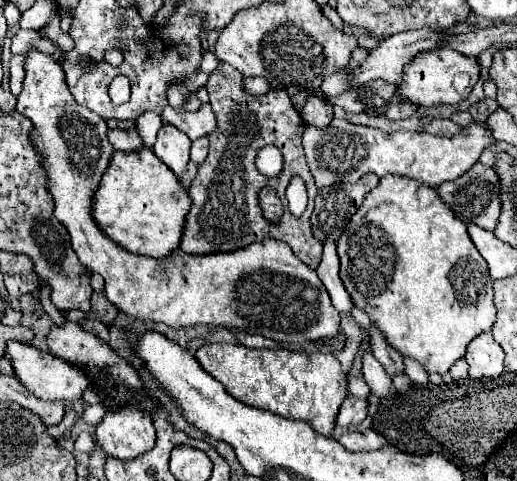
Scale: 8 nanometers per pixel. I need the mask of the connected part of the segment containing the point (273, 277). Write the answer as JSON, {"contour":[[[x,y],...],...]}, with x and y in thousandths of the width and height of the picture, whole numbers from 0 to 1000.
{"contour":[[[54,106],[46,127],[46,148],[50,160],[43,193],[35,198],[31,231],[39,231],[46,243],[54,243],[66,256],[62,293],[70,310],[85,322],[85,347],[93,356],[93,393],[108,422],[104,451],[132,476],[139,493],[139,518],[147,522],[155,547],[178,568],[193,568],[201,576],[205,622],[221,630],[248,663],[317,672],[337,684],[414,676],[569,717],[634,705],[654,692],[658,651],[642,638],[631,597],[615,580],[611,563],[588,551],[565,526],[565,518],[545,501],[518,493],[464,522],[418,526],[418,530],[364,530],[340,518],[325,534],[294,538],[240,522],[232,509],[201,493],[186,472],[174,439],[178,439],[178,401],[186,397],[193,364],[209,347],[209,335],[221,318],[221,306],[209,297],[205,285],[209,272],[205,252],[143,210],[143,202],[132,189],[132,177],[124,173],[124,148],[116,131],[101,123],[101,114],[85,114],[81,106]]]}

